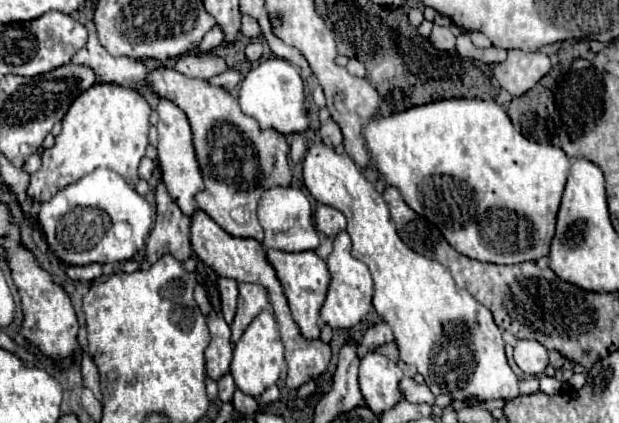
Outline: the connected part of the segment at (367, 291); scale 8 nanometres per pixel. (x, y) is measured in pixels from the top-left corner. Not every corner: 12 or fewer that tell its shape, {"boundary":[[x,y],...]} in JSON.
{"boundary":[[336,235],[320,317],[350,329],[372,309],[372,277]]}

